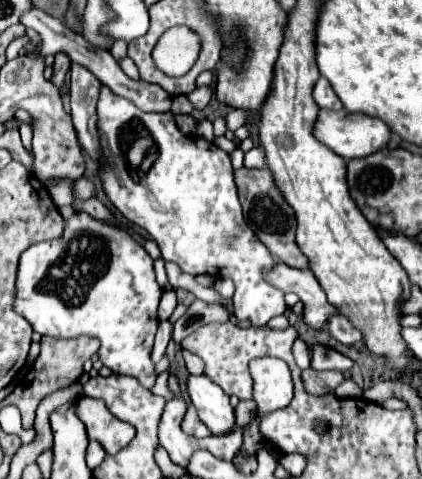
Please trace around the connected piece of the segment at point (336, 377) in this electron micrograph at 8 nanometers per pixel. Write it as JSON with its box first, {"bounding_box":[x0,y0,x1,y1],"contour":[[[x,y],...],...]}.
{"bounding_box":[304,368,346,394],"contour":[[[312,368],[304,370],[304,384],[310,394],[326,394],[326,390],[334,390],[344,380],[346,376],[342,372],[316,372]]]}

